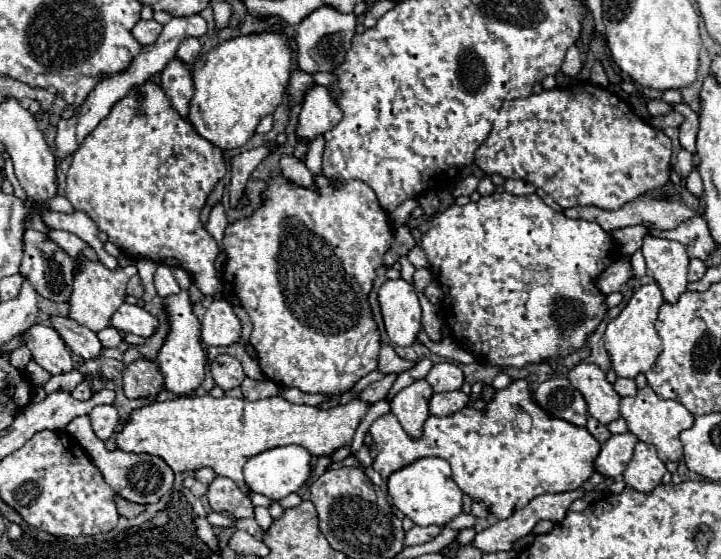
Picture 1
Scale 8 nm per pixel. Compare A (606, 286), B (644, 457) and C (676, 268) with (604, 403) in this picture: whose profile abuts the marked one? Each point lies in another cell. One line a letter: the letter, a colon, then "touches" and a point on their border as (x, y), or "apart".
A: apart
B: apart
C: apart

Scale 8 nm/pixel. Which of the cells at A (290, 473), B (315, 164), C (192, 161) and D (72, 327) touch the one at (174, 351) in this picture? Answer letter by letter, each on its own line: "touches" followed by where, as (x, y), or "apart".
A: apart
B: apart
C: touches (185, 271)
D: apart

